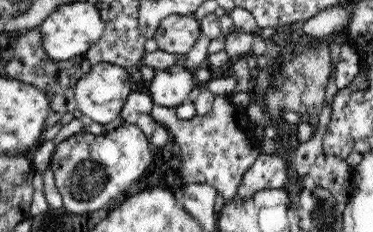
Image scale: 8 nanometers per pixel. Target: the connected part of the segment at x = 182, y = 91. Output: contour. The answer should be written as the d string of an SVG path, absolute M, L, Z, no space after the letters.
M179 65L170 66L162 71L156 70L149 85L149 97L153 104L175 108L186 103L193 88L198 87L195 75Z

